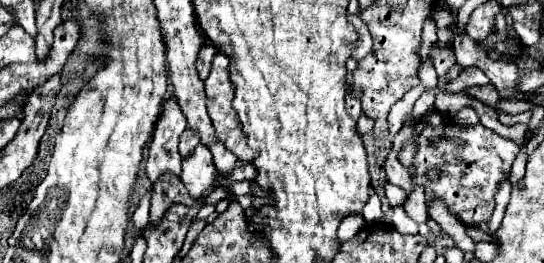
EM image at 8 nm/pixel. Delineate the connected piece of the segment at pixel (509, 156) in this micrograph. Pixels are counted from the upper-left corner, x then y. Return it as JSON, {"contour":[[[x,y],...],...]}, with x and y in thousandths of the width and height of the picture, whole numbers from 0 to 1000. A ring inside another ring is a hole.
{"contour":[[[787,414],[783,437],[772,445],[772,460],[743,475],[732,498],[732,513],[724,521],[721,567],[710,597],[706,643],[710,643],[713,688],[721,703],[739,711],[746,734],[757,734],[765,719],[765,703],[776,703],[776,711],[783,711],[787,757],[790,749],[809,757],[824,787],[824,802],[835,825],[842,825],[853,856],[882,863],[882,856],[893,856],[901,840],[908,779],[912,779],[908,734],[912,734],[915,703],[938,673],[938,643],[941,643],[941,620],[945,620],[952,574],[956,567],[949,559],[949,544],[941,529],[915,513],[912,498],[890,483],[886,468],[846,483],[846,475],[835,475],[809,422]],[[754,513],[761,513],[768,551],[772,551],[772,574],[761,597],[761,635],[765,635],[761,673],[732,612],[732,574]],[[794,635],[813,643],[813,665],[805,688],[783,681],[783,650]]]}

